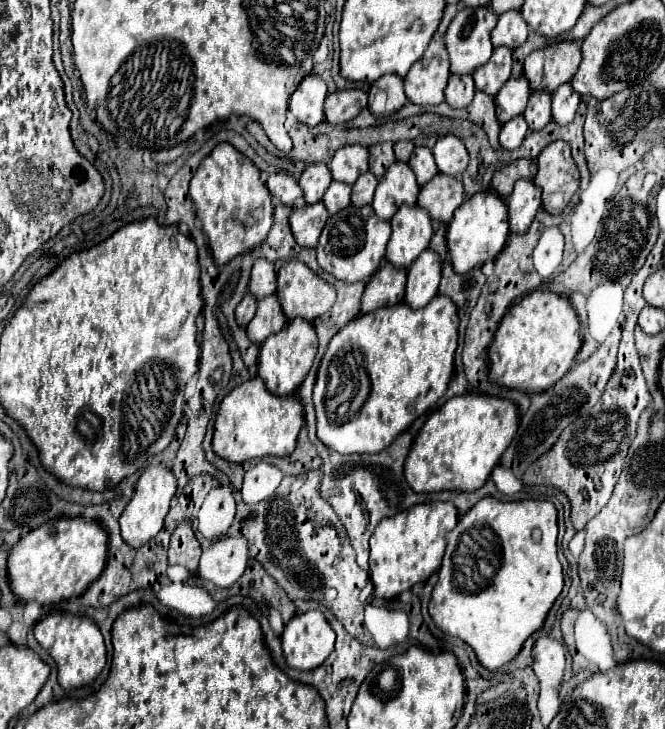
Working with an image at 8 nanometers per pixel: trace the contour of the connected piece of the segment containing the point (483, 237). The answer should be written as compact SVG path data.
M493 190L479 192L465 200L457 210L447 230L447 248L453 262L453 268L463 274L471 268L483 266L487 260L495 258L509 236L509 216L507 216L507 204L503 198L499 198Z

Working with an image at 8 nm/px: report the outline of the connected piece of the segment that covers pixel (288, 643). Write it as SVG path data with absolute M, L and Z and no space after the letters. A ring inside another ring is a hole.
M319 610L295 614L281 634L283 654L289 668L315 670L321 666L335 644L335 632Z

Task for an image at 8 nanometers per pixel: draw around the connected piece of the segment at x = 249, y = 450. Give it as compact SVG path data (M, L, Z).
M255 376L223 398L215 420L213 450L217 452L217 456L233 464L241 464L245 460L261 456L287 456L295 450L297 434L303 422L303 404L295 394L275 396L265 388L263 380Z

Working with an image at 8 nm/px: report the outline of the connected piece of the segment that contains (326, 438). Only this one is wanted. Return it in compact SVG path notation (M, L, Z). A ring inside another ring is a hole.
M435 296L425 308L413 310L405 302L361 314L329 342L321 360L313 402L317 410L319 440L339 454L377 454L387 448L415 418L429 410L447 390L453 374L453 358L459 338L459 314L451 298Z

